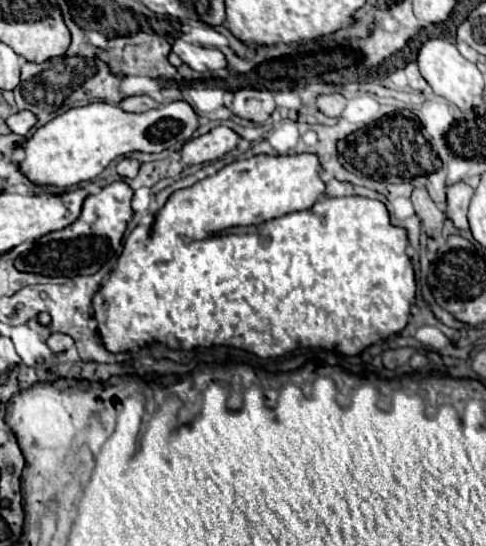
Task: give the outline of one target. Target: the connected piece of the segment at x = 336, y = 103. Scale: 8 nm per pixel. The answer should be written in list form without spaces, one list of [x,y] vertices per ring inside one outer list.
[[[334,93],[334,95],[320,95],[318,97],[318,109],[328,115],[328,117],[340,117],[344,107],[346,107],[346,99],[340,95],[340,93]]]

